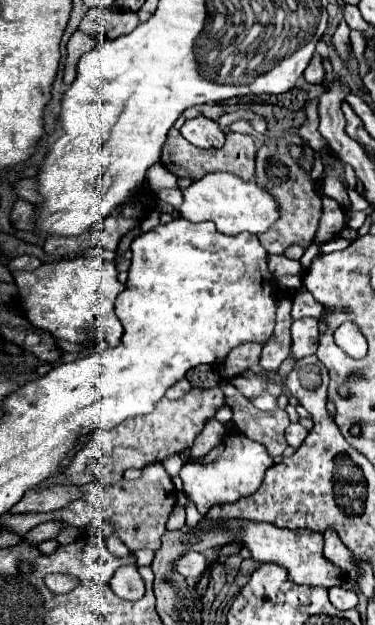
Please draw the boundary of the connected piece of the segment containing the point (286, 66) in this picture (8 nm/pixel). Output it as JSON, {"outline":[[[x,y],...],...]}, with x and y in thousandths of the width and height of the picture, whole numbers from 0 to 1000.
{"outline":[[[845,51],[845,58],[835,58],[835,64],[824,64],[824,70],[803,70],[813,77],[792,77],[792,83],[781,83],[781,90],[760,90],[760,96],[749,96],[749,102],[739,102],[739,109],[728,109],[728,115],[717,115],[717,150],[755,150],[771,147],[776,141],[787,141],[797,122],[808,118],[808,112],[819,109],[835,83],[840,83],[840,70],[845,64],[861,58],[861,51]]]}

